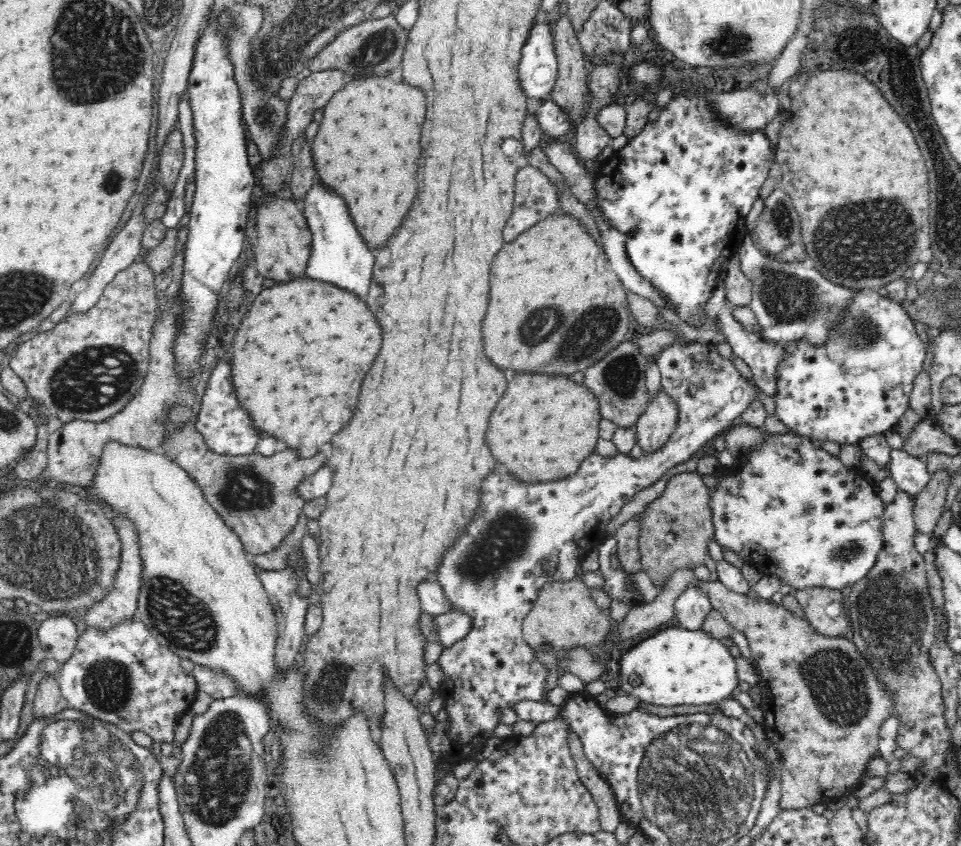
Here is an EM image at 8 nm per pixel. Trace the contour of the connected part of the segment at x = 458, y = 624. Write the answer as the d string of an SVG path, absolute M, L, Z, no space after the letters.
M450 610L441 615L432 615L432 624L434 624L438 644L448 648L456 640L461 639L469 631L470 621L459 610Z

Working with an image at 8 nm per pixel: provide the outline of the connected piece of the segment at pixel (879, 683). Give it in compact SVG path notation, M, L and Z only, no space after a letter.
M696 580L696 585L700 585L700 587L708 593L713 608L720 611L722 616L730 622L732 627L738 632L744 634L749 641L751 656L759 678L758 686L761 689L760 708L763 712L762 724L766 728L765 731L767 738L772 742L778 752L778 756L781 758L780 765L782 766L782 774L780 774L780 785L782 787L782 794L780 794L780 800L778 800L778 808L780 808L780 811L812 808L813 805L819 803L826 804L830 800L850 797L851 793L855 791L855 789L861 784L861 781L865 778L870 762L879 756L879 730L886 718L893 713L894 693L892 693L892 691L888 689L888 685L880 679L880 675L876 673L876 669L870 665L868 659L862 655L862 652L858 651L856 643L854 643L854 640L852 640L850 635L828 637L818 634L818 632L814 630L814 627L810 626L804 618L786 610L781 604L778 605L772 601L760 600L757 597L736 594L735 592L728 590L720 580Z

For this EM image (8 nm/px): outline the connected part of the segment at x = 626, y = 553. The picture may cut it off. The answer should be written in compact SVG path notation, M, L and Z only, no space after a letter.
M639 518L631 519L620 526L615 533L617 540L615 558L618 567L626 574L640 572L639 552L637 552L637 522Z

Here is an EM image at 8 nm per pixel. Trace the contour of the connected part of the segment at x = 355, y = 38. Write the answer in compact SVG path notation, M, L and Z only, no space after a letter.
M392 14L380 19L367 17L339 32L306 66L310 72L339 70L343 72L345 83L370 76L387 76L398 72L406 41L407 32Z

